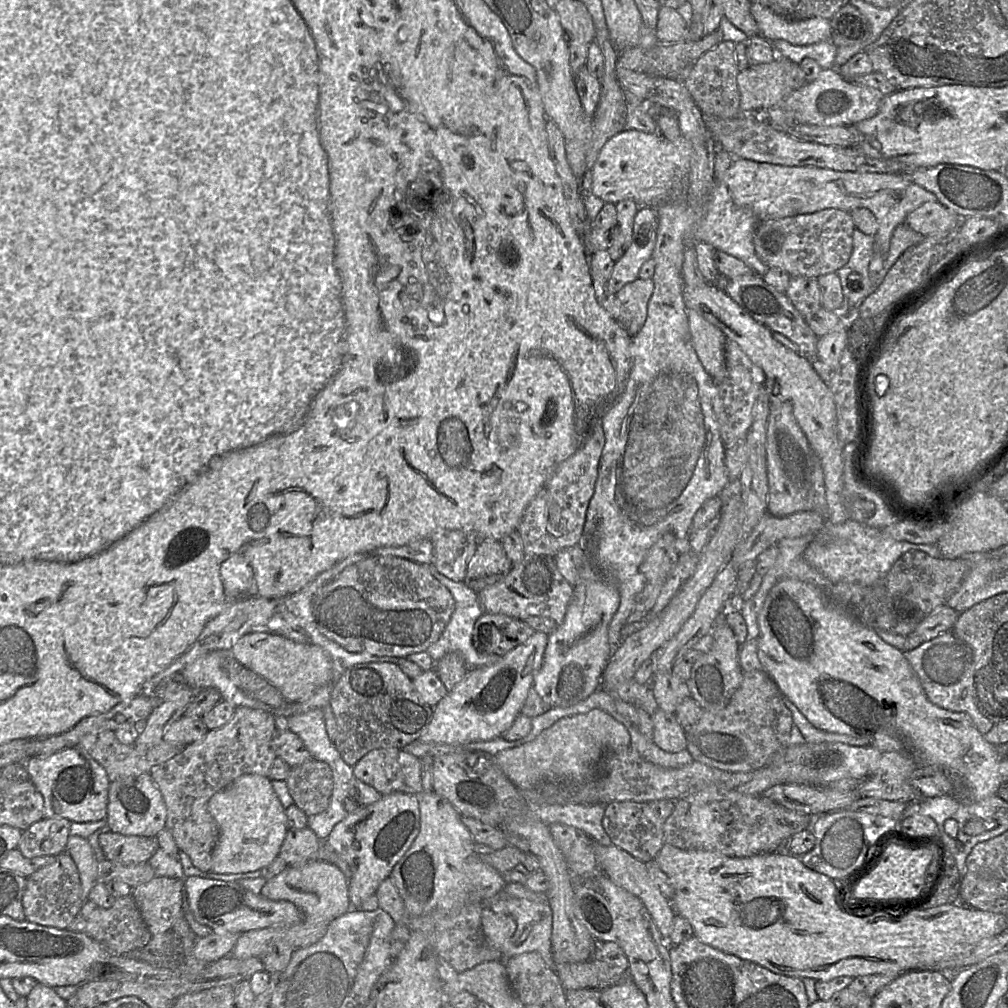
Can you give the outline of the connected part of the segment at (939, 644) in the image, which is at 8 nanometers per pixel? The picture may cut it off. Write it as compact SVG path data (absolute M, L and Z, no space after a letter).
M952 631L922 643L919 647L903 651L905 658L917 674L927 698L935 705L970 716L977 730L986 735L995 725L978 708L977 662L972 648L958 639Z

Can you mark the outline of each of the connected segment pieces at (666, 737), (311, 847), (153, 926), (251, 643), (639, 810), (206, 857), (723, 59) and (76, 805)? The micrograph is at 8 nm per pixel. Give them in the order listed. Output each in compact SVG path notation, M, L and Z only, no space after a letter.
M657 708L651 719L653 742L660 749L668 753L678 753L686 749L686 734L675 713L667 713Z
M288 828L278 855L287 866L303 865L308 861L317 860L319 839L309 828Z
M155 876L132 888L131 895L152 936L169 931L175 921L183 916L183 881L180 879Z
M249 633L231 649L234 658L272 684L288 702L303 702L332 680L332 662L320 646L300 644L273 633Z
M613 801L605 805L602 825L611 844L626 851L634 858L648 863L655 860L664 842L664 821L659 818L649 802Z
M248 707L235 708L231 720L220 728L208 730L200 717L181 716L164 733L162 740L187 745L171 759L153 767L150 775L160 790L167 811L166 825L179 850L185 852L203 875L211 871L212 851L219 827L207 809L209 799L243 774L268 777L276 755L271 741L275 717Z
M722 41L705 52L687 70L683 83L695 104L705 117L733 118L740 112L740 94L737 86L739 69L733 41Z
M73 747L46 757L31 757L25 768L43 796L43 819L67 819L76 823L106 819L110 781L105 769L83 749Z

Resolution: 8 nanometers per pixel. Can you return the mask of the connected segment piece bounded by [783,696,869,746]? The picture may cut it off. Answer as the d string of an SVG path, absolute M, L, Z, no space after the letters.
M783 696L784 702L793 715L794 725L798 727L802 733L806 743L843 743L850 746L868 746L869 740L858 738L845 734L826 732L814 727L807 718L800 712L797 706L787 697Z

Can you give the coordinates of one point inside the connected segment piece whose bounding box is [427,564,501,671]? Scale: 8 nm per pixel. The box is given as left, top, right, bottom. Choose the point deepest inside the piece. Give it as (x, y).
(457, 637)

